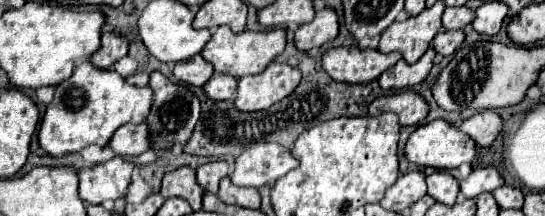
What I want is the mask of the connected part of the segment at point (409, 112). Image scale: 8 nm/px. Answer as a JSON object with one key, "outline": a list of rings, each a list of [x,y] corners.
{"outline":[[[406,89],[406,91],[394,93],[394,95],[378,97],[368,107],[370,117],[376,117],[376,115],[388,113],[388,111],[398,115],[400,125],[418,125],[428,115],[428,103],[412,89]]]}

